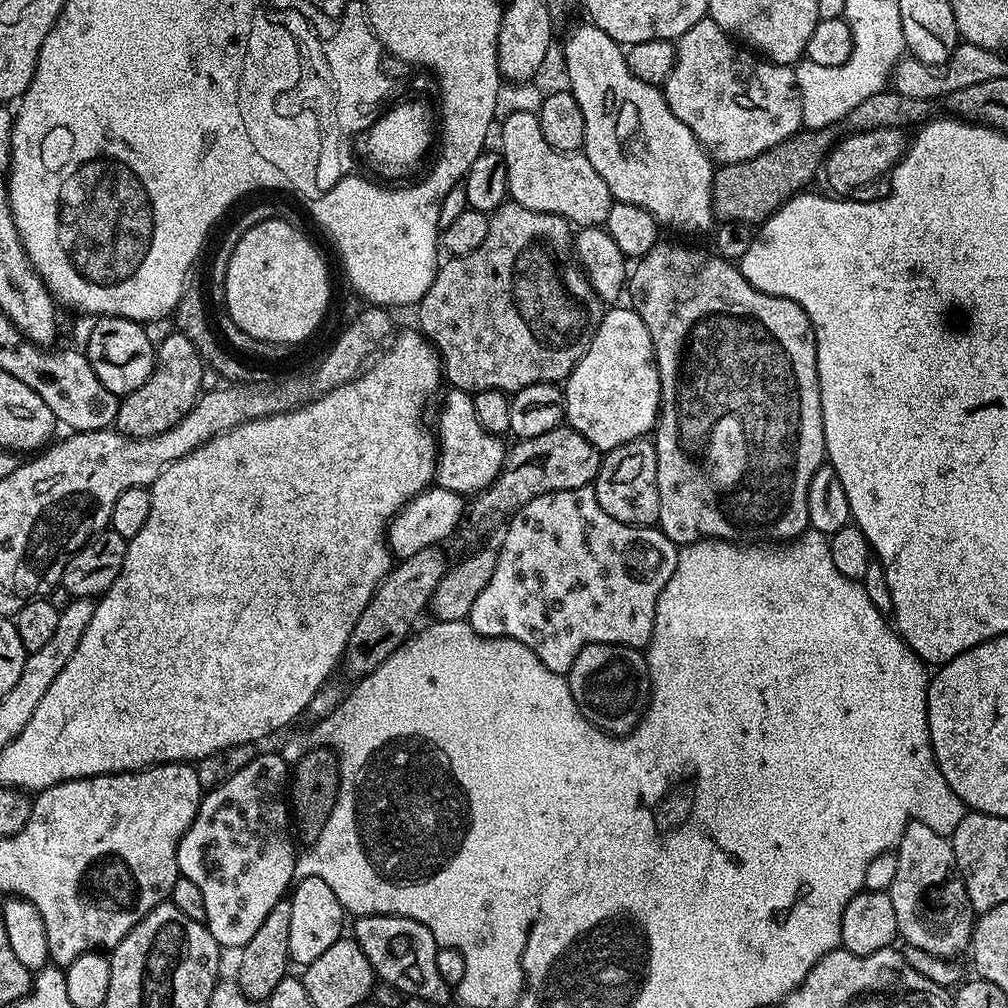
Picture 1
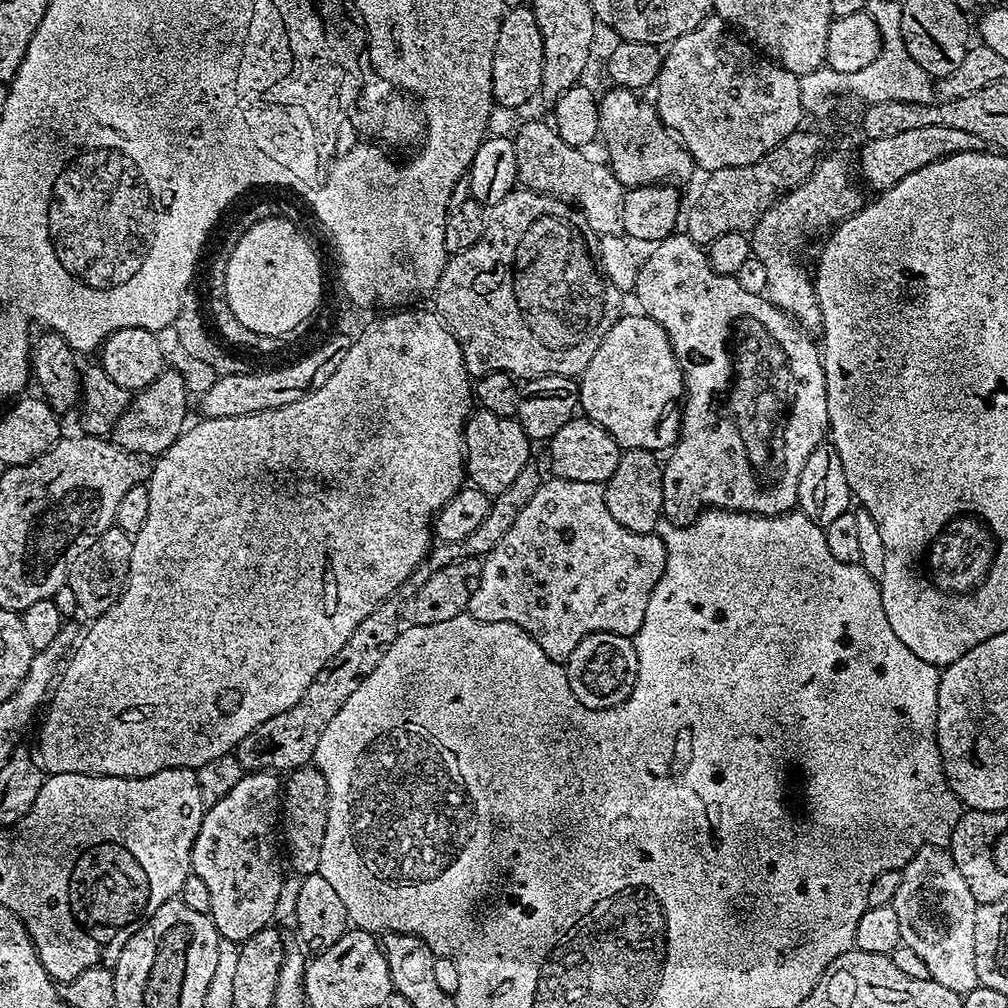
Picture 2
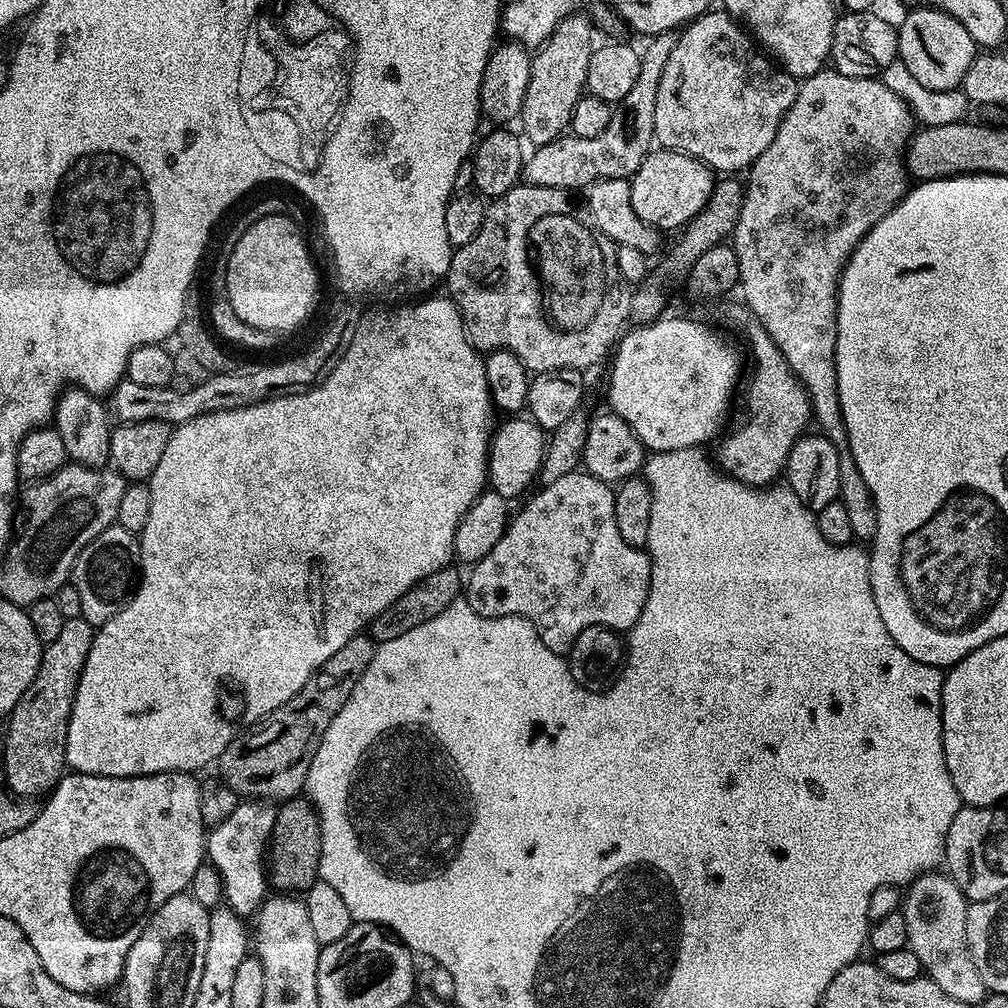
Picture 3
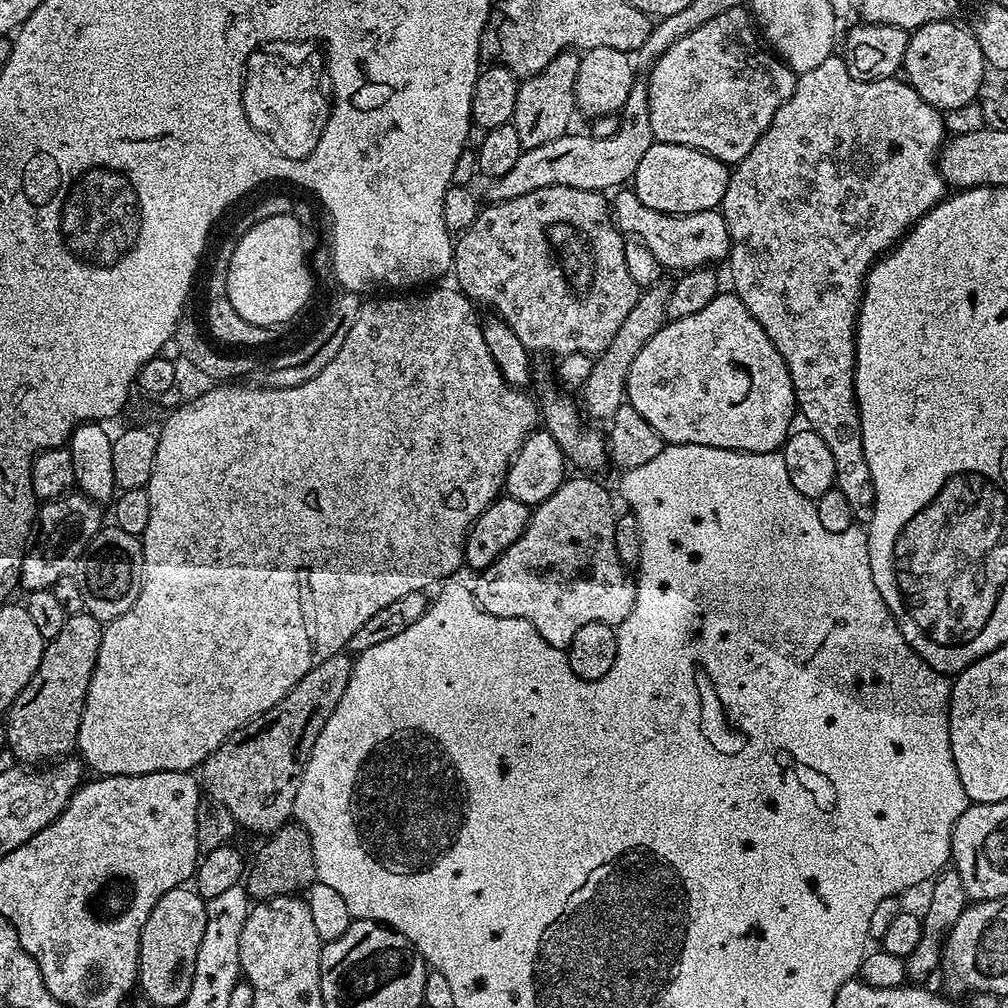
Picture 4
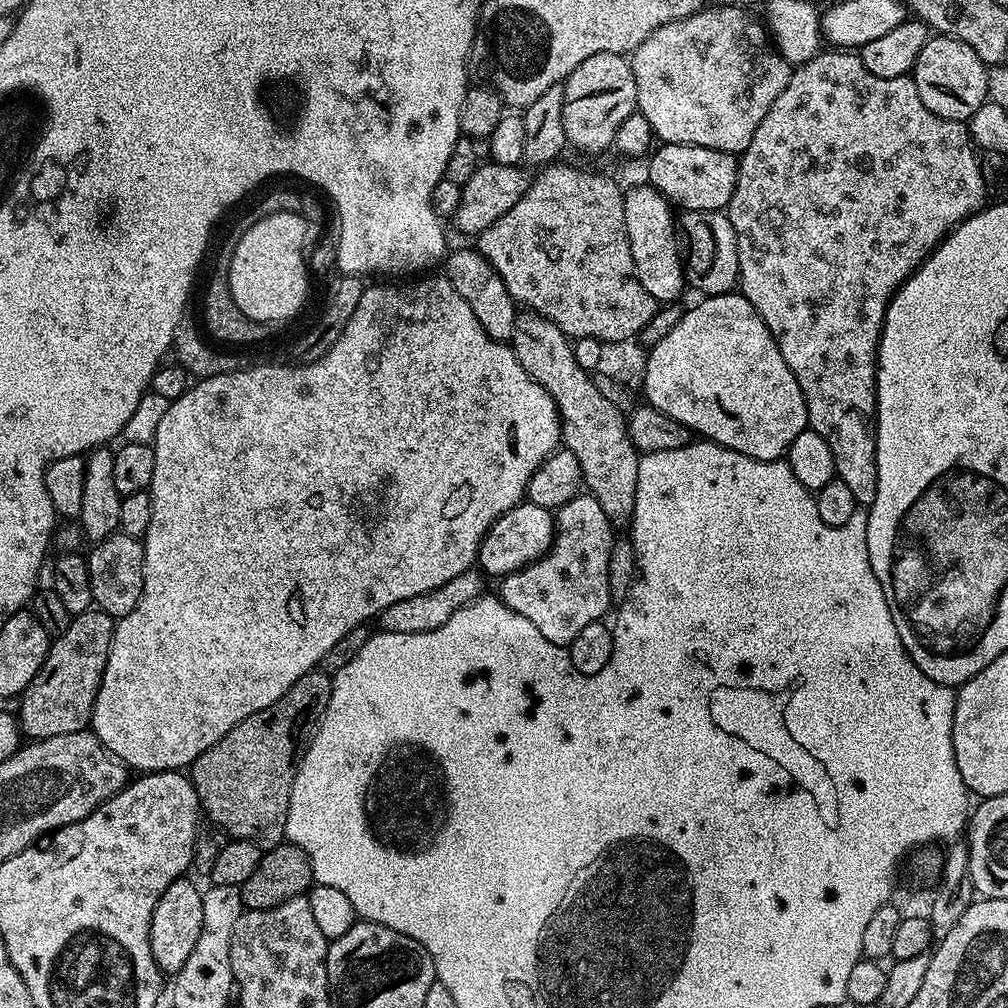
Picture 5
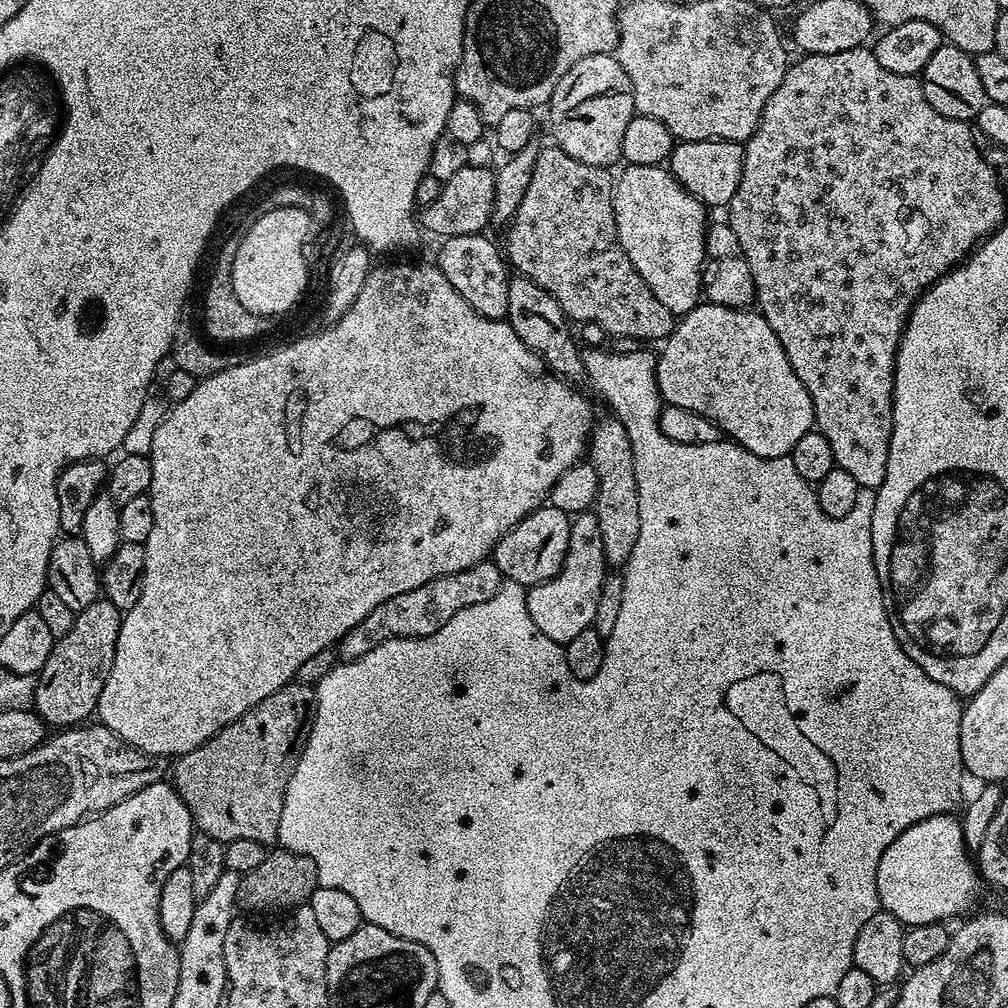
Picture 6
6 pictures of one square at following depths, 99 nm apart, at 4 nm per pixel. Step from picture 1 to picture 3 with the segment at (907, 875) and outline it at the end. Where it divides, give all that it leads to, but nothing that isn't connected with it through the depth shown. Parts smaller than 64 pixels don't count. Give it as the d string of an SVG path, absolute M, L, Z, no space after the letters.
M933 870L916 877L907 885L902 911L906 918L908 947L914 950L914 954L918 954L923 975L946 990L950 998L958 998L958 1002L966 1002L970 1006L979 1006L984 1000L986 989L966 942L969 903L968 897L952 881L951 876Z

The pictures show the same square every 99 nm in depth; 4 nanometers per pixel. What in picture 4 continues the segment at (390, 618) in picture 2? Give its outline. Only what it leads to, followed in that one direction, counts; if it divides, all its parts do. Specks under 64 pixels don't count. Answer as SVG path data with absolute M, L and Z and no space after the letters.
M341 654L314 666L273 708L251 720L239 735L204 759L203 791L226 806L241 829L271 834L293 819L292 807L304 763L310 758L310 750L314 750L318 734L322 734L322 726L326 726L326 718L334 714L346 682L350 682L352 661L351 655Z

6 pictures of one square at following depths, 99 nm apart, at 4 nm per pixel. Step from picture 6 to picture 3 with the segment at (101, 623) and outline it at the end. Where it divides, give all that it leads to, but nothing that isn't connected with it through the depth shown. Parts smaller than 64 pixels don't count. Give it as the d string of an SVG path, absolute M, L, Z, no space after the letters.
M83 615L65 620L58 638L43 645L38 674L7 717L4 780L8 783L7 791L17 798L43 797L65 775L64 742L68 718L72 713L72 701L76 699L76 687L80 681L82 666L86 662L86 654L90 652L93 635L93 625L87 624Z

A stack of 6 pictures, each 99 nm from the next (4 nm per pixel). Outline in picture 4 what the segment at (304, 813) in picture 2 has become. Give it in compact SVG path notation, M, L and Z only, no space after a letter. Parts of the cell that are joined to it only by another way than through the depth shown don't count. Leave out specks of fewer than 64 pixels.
M283 824L265 840L268 841L257 850L256 857L253 860L251 857L250 867L246 872L246 891L253 901L300 894L317 883L314 850L306 830L300 824Z

